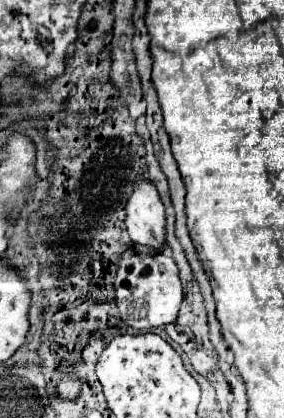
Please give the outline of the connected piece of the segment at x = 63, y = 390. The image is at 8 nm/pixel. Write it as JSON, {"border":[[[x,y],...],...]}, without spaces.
{"border":[[[63,376],[59,382],[57,382],[57,394],[61,398],[75,398],[79,394],[79,378],[77,376]]]}

